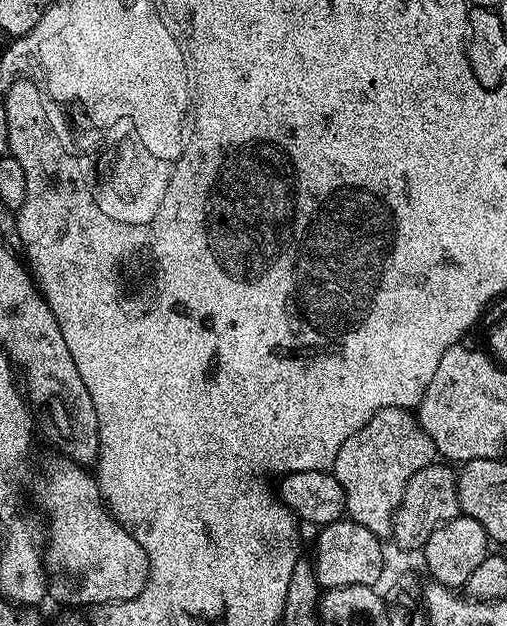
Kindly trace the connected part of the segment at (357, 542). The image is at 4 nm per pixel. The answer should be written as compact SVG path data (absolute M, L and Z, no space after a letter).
M341 519L323 526L316 537L314 568L321 590L355 585L375 586L384 573L384 549L374 531L366 531L357 521Z

